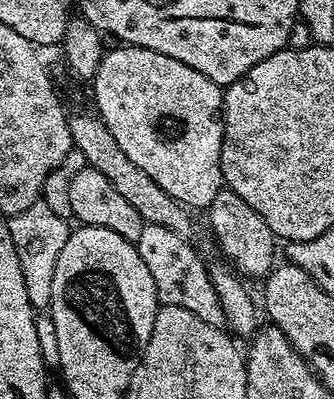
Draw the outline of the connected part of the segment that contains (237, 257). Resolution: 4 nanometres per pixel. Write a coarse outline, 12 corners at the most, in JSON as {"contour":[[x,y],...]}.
{"contour":[[237,193],[206,207],[220,249],[240,276],[276,266],[277,236]]}

